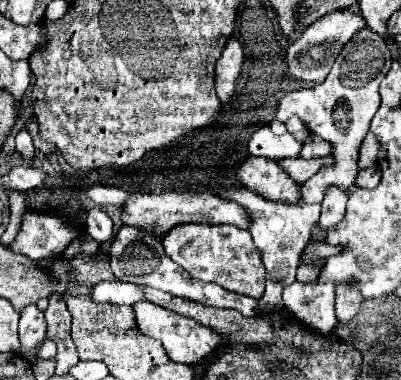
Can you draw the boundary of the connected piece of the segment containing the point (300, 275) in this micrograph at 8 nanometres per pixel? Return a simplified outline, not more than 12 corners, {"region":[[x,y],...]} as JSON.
{"region":[[325,258],[315,264],[299,266],[297,280],[313,282],[321,268],[325,266]]}

